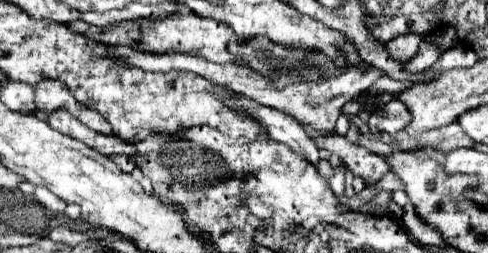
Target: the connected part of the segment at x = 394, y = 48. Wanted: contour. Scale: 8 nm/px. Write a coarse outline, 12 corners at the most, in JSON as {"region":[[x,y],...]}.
{"region":[[407,33],[391,39],[385,49],[401,63],[411,61],[425,37]]}

